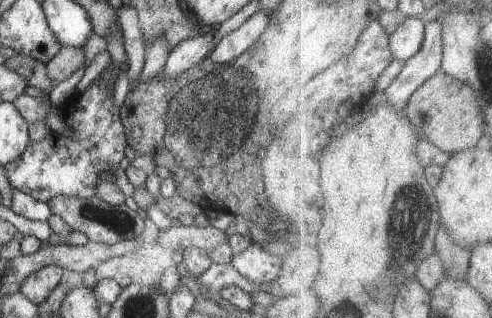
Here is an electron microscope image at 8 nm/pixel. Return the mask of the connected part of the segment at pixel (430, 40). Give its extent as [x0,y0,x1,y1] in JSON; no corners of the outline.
[385,19,444,113]

